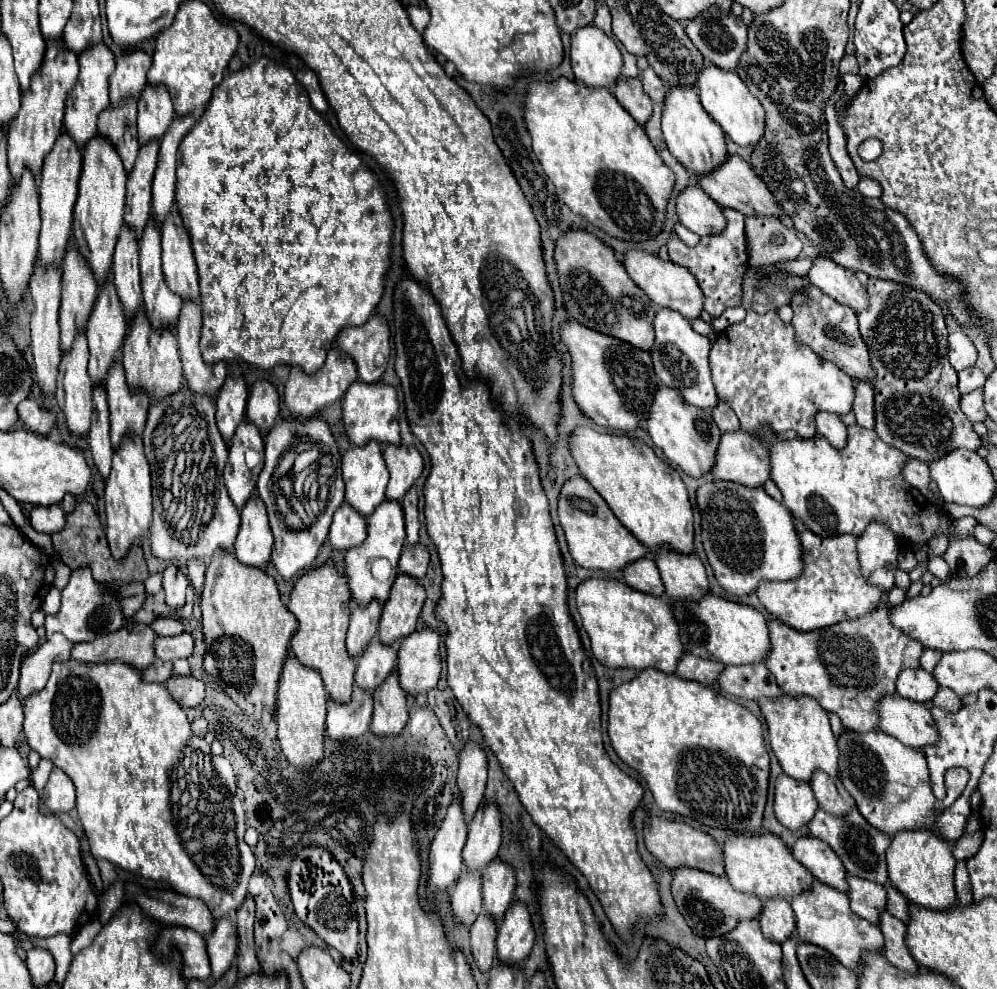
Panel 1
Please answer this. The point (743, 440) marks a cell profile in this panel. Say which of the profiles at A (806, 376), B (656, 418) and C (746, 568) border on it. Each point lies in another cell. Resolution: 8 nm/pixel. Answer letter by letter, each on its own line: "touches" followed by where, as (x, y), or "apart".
A: touches (747, 431)
B: touches (716, 453)
C: touches (738, 484)

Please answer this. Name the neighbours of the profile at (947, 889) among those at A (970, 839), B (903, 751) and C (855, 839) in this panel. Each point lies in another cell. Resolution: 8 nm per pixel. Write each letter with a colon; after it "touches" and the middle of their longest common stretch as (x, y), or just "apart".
A: touches (953, 853)
B: touches (913, 830)
C: touches (886, 860)

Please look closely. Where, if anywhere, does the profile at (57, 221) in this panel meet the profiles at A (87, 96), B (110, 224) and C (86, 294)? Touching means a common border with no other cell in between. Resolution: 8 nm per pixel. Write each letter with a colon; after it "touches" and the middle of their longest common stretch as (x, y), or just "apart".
A: touches (72, 138)
B: touches (77, 194)
C: touches (64, 252)

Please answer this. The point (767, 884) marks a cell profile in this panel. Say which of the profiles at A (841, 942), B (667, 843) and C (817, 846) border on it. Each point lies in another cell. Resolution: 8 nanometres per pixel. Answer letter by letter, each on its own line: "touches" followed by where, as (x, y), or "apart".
A: touches (803, 892)
B: touches (723, 860)
C: touches (802, 864)

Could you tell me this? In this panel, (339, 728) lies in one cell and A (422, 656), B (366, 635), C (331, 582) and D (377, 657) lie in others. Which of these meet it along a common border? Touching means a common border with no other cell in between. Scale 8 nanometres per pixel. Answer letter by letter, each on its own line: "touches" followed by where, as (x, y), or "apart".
A: apart
B: apart
C: touches (348, 700)
D: touches (362, 688)

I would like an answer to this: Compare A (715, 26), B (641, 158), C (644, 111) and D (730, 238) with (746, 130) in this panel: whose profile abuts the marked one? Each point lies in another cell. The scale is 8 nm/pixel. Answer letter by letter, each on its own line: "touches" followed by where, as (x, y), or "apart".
A: touches (720, 68)
B: apart
C: apart
D: apart

